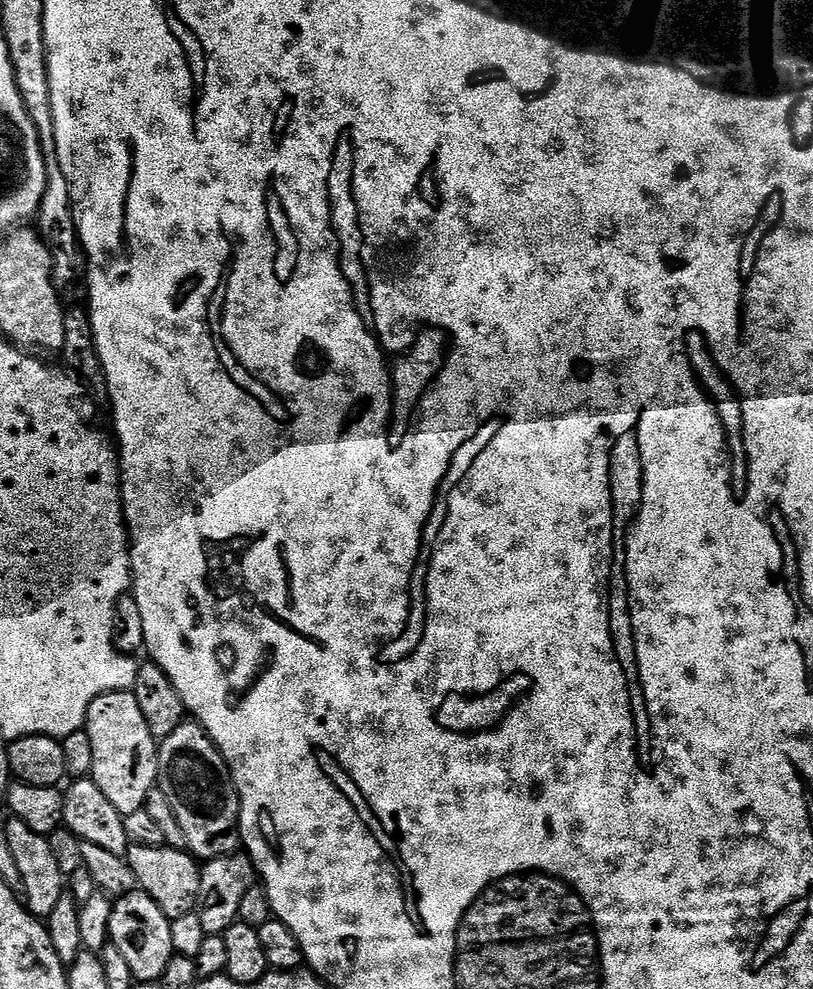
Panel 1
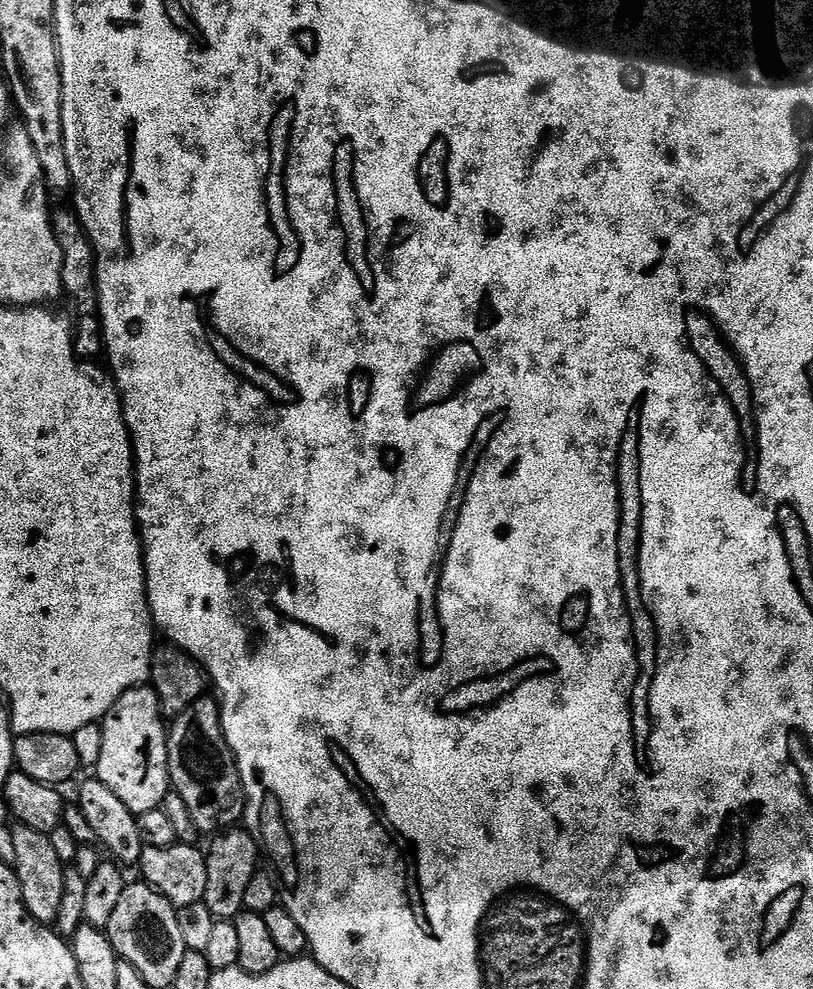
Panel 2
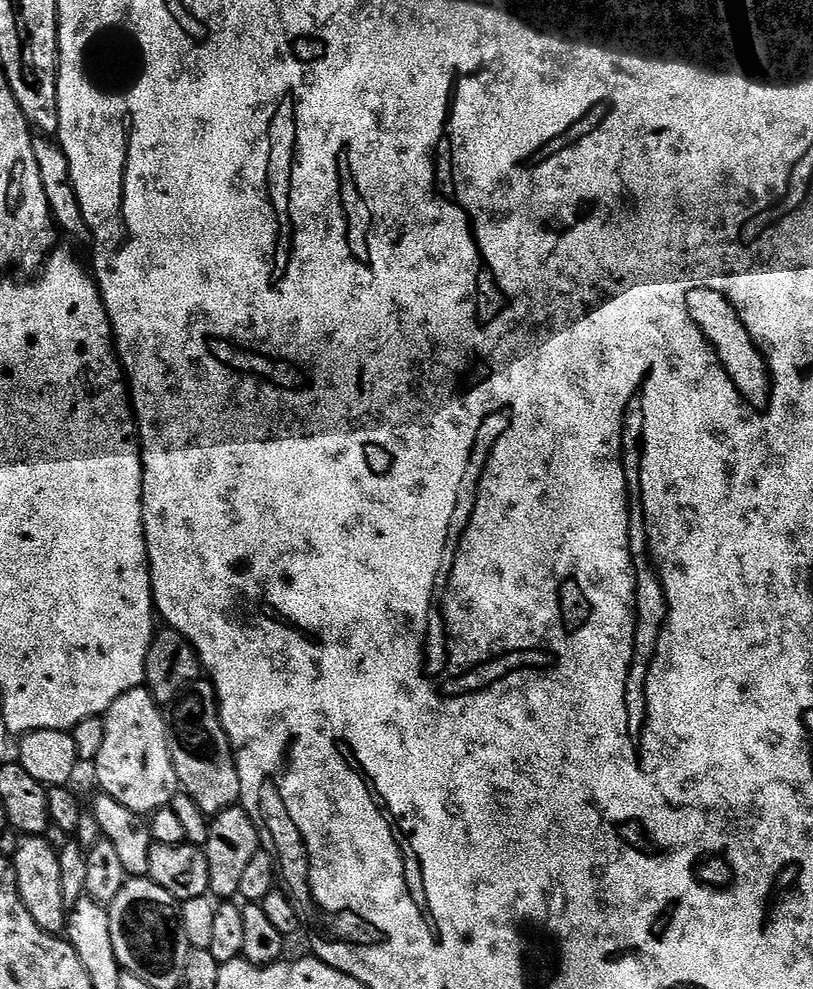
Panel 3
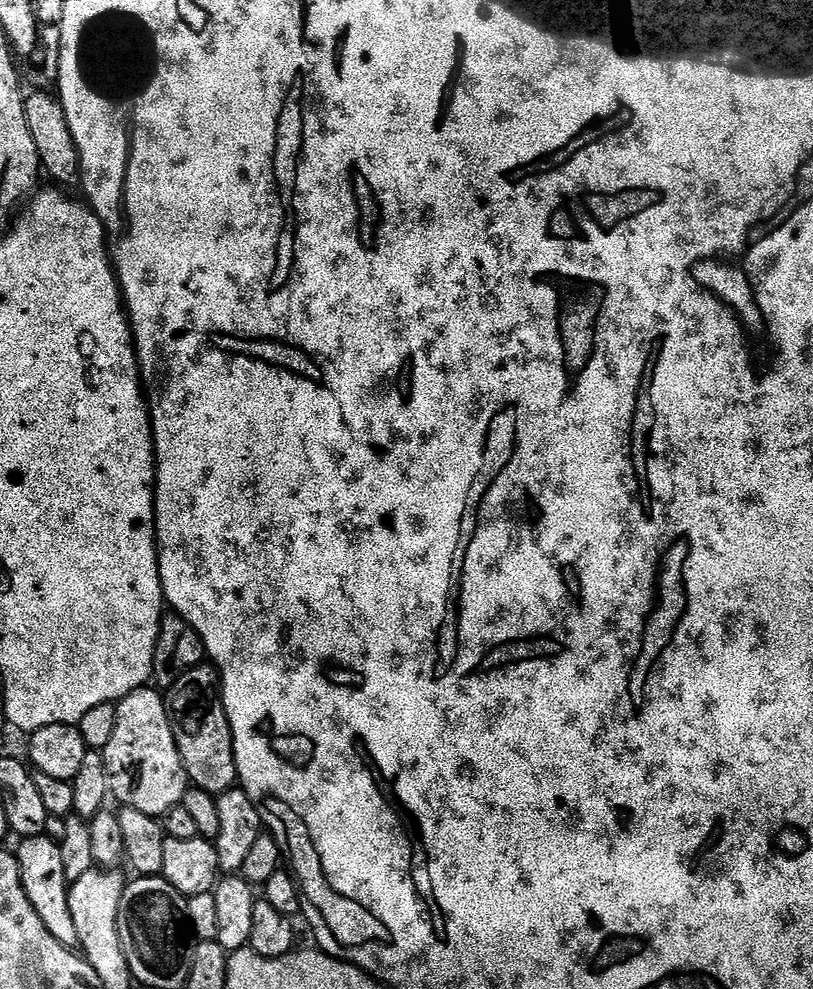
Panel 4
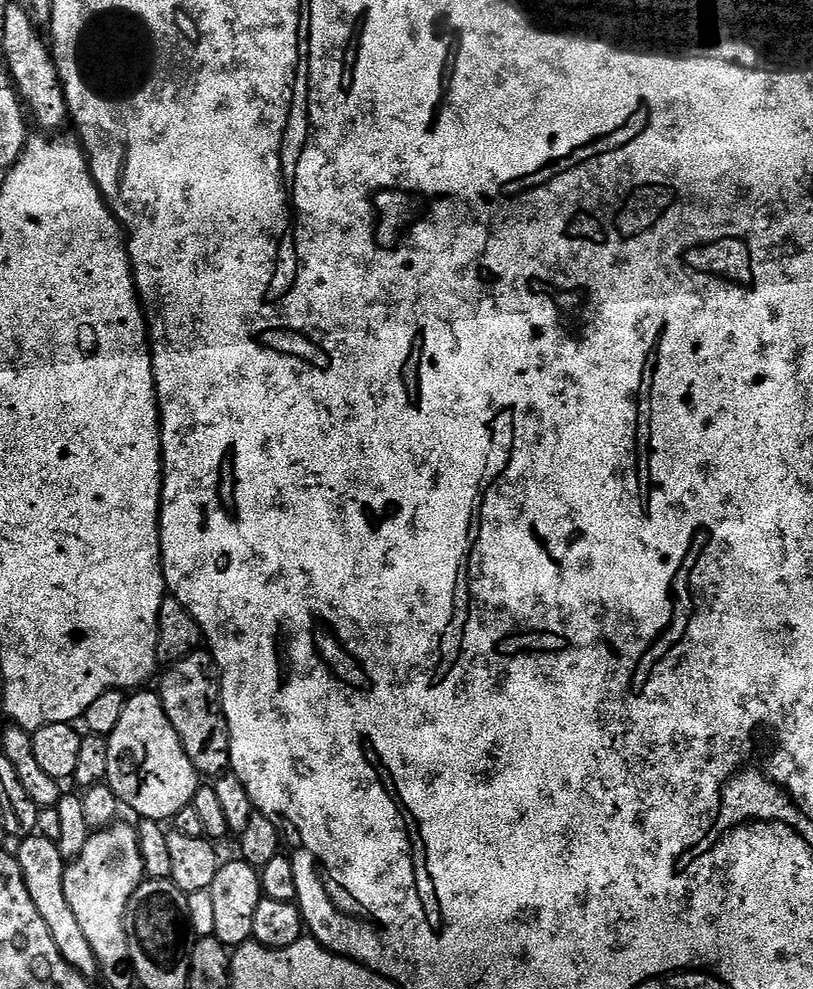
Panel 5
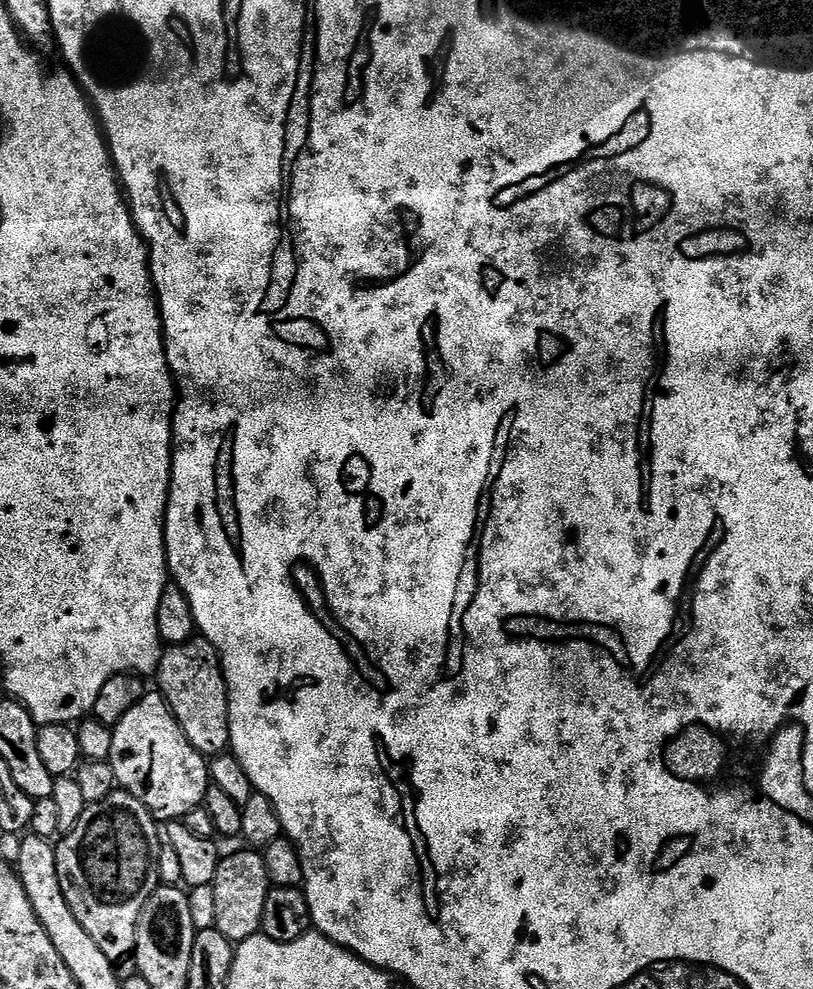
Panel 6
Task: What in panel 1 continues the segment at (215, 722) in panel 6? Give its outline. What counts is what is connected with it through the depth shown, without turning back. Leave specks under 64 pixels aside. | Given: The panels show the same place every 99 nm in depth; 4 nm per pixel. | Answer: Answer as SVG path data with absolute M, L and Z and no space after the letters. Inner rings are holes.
M181 722L167 733L165 740L158 744L160 753L160 775L158 787L166 794L166 802L174 809L174 818L178 818L178 826L186 833L188 851L197 861L207 862L214 858L231 856L241 851L242 837L240 835L240 796L236 793L236 784L232 781L232 771L222 758L220 748L208 736L208 732L199 722Z

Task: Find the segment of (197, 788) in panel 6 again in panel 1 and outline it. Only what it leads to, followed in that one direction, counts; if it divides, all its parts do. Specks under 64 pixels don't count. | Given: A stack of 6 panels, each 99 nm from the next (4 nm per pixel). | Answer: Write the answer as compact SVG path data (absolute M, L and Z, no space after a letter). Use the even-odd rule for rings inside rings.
M135 691L107 692L94 702L88 711L86 731L90 746L94 746L94 766L91 780L98 790L110 798L110 803L124 815L145 807L148 795L157 787L160 775L160 753L154 729L144 716Z

